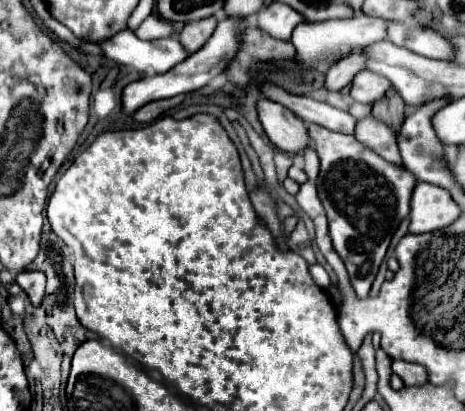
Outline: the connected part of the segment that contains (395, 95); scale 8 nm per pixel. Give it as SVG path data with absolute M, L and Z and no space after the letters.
M393 88L383 96L383 100L373 102L373 116L383 120L385 124L389 124L395 132L399 132L403 108L405 108L405 102L403 102L403 98L399 98L399 92L395 92L395 88Z

